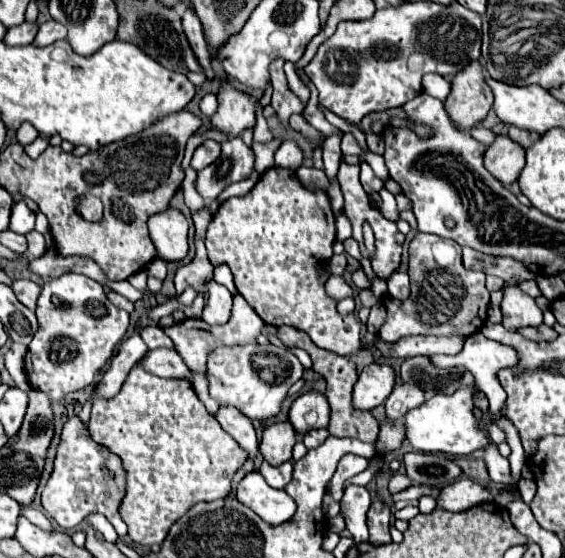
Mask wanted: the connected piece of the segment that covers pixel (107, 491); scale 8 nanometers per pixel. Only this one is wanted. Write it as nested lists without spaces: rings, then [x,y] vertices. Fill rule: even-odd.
[[[70,417],[60,433],[52,475],[42,491],[42,507],[65,530],[80,525],[92,513],[102,513],[114,525],[120,537],[126,535],[126,523],[120,519],[120,503],[126,491],[126,471],[122,459],[108,447],[96,443],[80,417]]]

